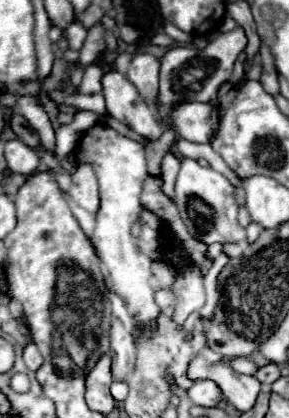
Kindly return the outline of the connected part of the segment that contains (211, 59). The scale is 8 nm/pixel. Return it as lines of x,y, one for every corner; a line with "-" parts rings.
241,26
231,32
217,32
215,38
207,44
205,50
197,52
195,46
177,46
171,48
161,58
161,74
159,74
159,114
165,122
169,122
169,110
179,100
197,100
197,102
217,102
217,92
223,82
229,80
233,72
233,64
241,52
247,48
247,36

